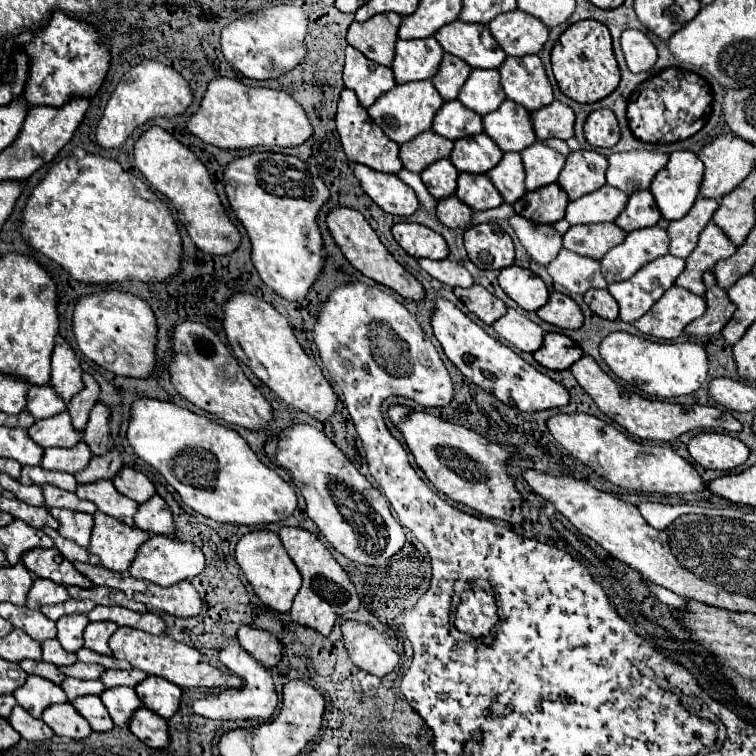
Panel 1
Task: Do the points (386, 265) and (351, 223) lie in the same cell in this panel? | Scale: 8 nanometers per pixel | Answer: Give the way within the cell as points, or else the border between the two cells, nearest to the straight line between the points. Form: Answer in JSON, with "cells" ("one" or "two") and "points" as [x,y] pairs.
{"cells":"one","points":[[362,251]]}

